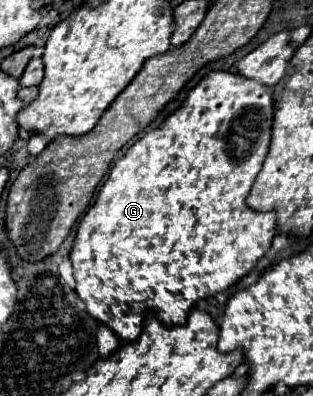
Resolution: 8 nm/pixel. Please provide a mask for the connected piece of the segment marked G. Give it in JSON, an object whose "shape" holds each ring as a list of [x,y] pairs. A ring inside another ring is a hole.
{"shape":[[[210,72],[194,90],[190,90],[186,102],[172,116],[166,118],[162,128],[152,130],[150,134],[144,134],[142,140],[138,140],[134,146],[130,146],[130,150],[110,170],[108,180],[104,182],[104,186],[98,192],[96,204],[80,220],[76,238],[72,244],[70,262],[72,262],[74,278],[76,278],[76,294],[86,304],[88,314],[92,314],[104,326],[108,326],[112,332],[116,332],[118,338],[122,338],[124,342],[134,342],[138,338],[138,334],[142,334],[142,326],[150,314],[156,316],[166,326],[184,324],[188,320],[188,312],[196,306],[198,300],[210,298],[216,292],[228,290],[240,278],[244,278],[250,270],[254,270],[258,260],[272,246],[272,238],[276,236],[276,213],[274,211],[256,212],[246,206],[250,188],[264,164],[266,152],[268,152],[272,116],[274,116],[274,106],[272,106],[272,90],[270,88],[266,88],[264,84],[260,84],[256,80],[246,80],[240,74]]]}

